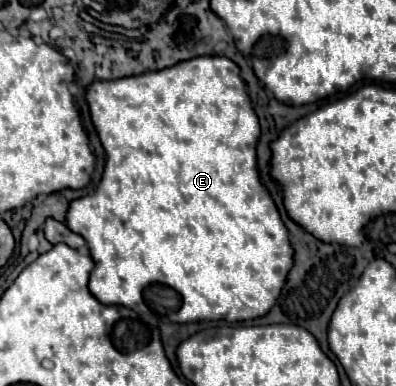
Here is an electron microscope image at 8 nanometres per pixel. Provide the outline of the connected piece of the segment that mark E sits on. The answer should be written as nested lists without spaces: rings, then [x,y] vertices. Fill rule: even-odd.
[[[199,56],[183,60],[177,66],[145,72],[139,76],[125,76],[109,82],[91,82],[85,88],[85,100],[89,106],[91,122],[97,130],[101,146],[105,148],[107,160],[101,182],[95,192],[85,198],[75,198],[65,214],[65,224],[75,234],[81,234],[89,246],[89,254],[95,268],[89,276],[89,292],[103,304],[121,304],[139,316],[149,316],[157,322],[197,322],[197,320],[223,320],[223,322],[243,322],[253,320],[269,312],[281,294],[285,276],[293,264],[293,250],[289,244],[289,234],[279,218],[279,212],[267,196],[267,190],[259,182],[255,146],[259,140],[259,120],[251,108],[251,100],[245,92],[245,84],[239,76],[239,68],[233,60],[225,56]]]

